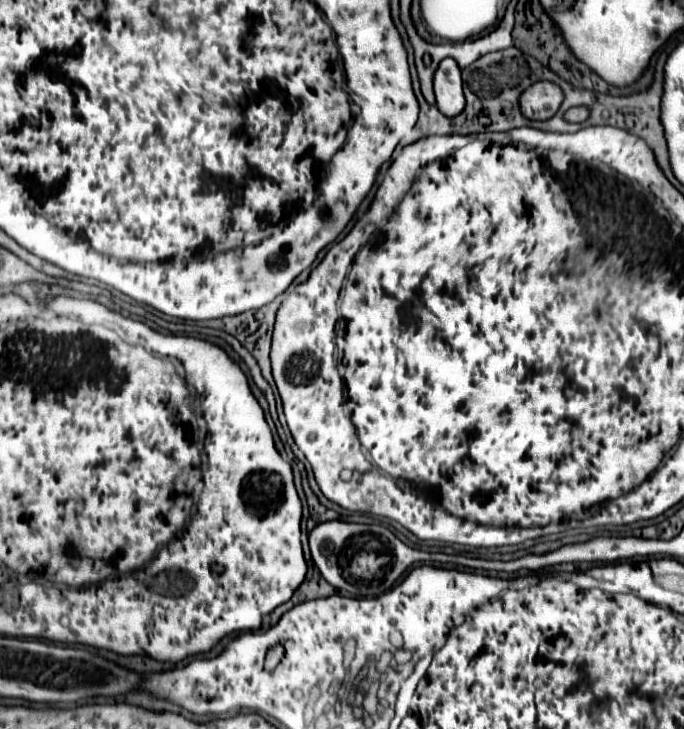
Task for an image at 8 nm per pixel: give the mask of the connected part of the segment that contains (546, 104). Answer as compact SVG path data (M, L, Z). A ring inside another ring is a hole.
M537 81L521 95L521 113L529 119L551 119L563 103L563 89L551 81Z

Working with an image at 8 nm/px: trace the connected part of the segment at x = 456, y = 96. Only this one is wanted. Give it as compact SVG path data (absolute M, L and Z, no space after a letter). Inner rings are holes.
M443 59L435 73L435 97L443 115L455 117L465 109L465 95L461 89L461 69L455 59Z

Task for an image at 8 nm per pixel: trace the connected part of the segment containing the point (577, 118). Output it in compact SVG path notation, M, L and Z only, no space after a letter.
M571 107L565 113L565 119L571 121L571 123L583 123L583 121L587 121L587 117L589 117L589 109L587 107Z

